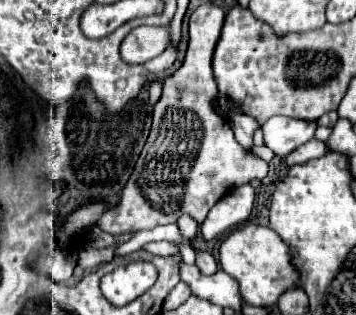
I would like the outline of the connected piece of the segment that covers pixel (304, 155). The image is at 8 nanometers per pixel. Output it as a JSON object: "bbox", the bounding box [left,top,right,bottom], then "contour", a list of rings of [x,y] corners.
{"bbox":[284,140,330,168],"contour":[[[310,140],[310,142],[306,142],[306,144],[302,144],[302,146],[298,146],[294,152],[290,152],[284,160],[286,160],[286,166],[288,168],[292,168],[292,166],[296,166],[296,164],[306,164],[306,162],[310,162],[310,160],[314,160],[314,158],[320,158],[320,156],[326,156],[330,150],[326,148],[326,142],[320,142],[320,140]]]}

